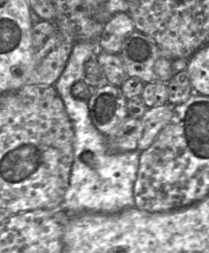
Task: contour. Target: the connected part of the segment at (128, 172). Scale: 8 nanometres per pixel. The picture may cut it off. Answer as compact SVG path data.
M83 41L74 44L66 67L54 87L61 97L74 130L74 159L69 186L60 209L70 216L83 212L115 214L134 207L133 187L137 177L141 151L110 153L106 137L94 126L88 101L72 95L72 86L85 79L85 64L99 52L98 41Z

